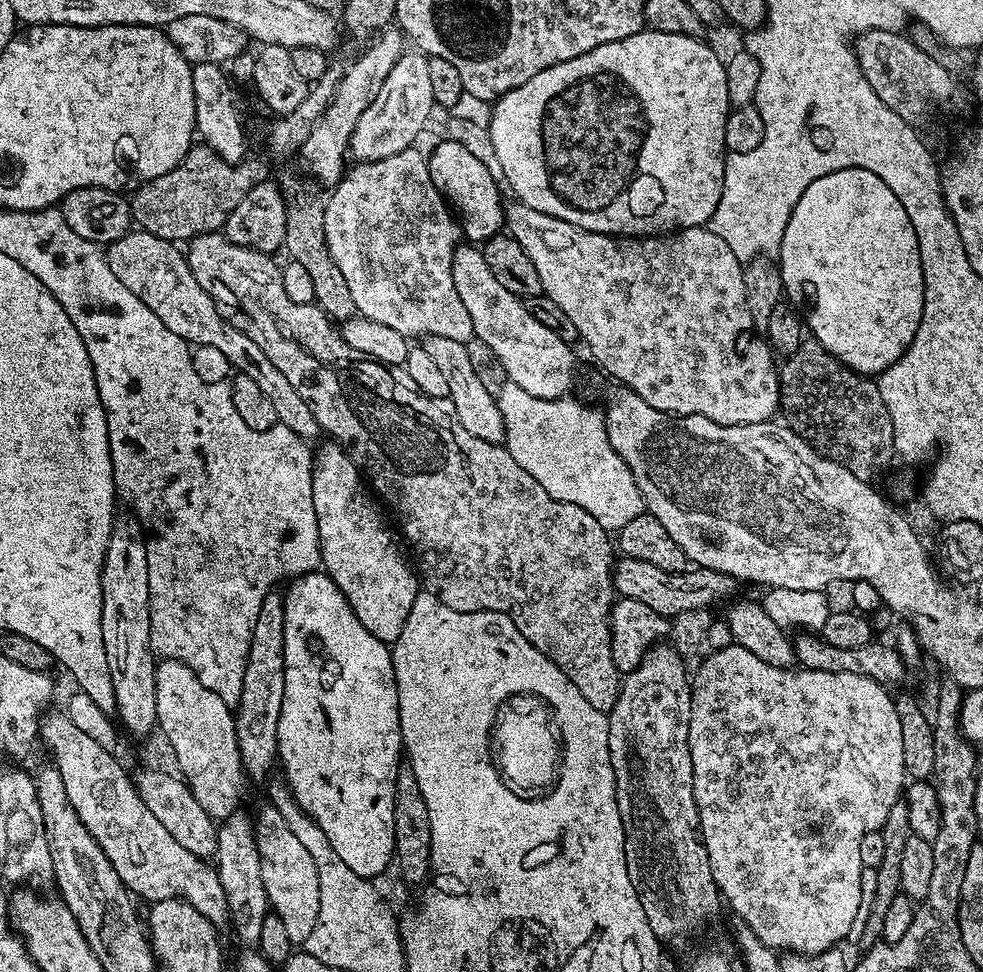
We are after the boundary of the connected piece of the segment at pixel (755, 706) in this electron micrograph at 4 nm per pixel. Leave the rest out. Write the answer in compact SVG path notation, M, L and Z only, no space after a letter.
M733 642L728 648L709 651L708 657L694 672L692 685L692 709L688 727L688 745L692 763L692 789L700 819L700 836L704 839L706 854L710 858L710 870L720 891L723 903L732 907L739 923L750 926L762 942L780 954L812 956L835 948L848 940L850 926L858 906L862 906L862 838L871 832L879 832L890 814L890 806L901 799L906 788L906 773L902 762L902 725L898 723L898 710L893 693L876 680L862 674L830 674L826 670L810 670L795 667L779 668L762 661L750 650Z

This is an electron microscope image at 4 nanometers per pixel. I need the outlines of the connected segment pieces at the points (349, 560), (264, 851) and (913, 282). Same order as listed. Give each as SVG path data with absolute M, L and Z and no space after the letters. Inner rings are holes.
M327 443L320 449L315 449L312 462L313 502L320 535L320 559L328 577L342 590L354 614L358 614L358 622L362 622L362 626L366 626L366 630L370 630L374 638L391 645L398 638L398 634L402 634L402 626L416 601L418 576L410 560L408 565L407 558L400 553L387 522L380 517L381 505L374 499L356 463L344 453L339 444Z
M265 806L260 812L260 820L255 821L256 845L262 862L262 886L266 886L271 911L282 918L286 935L293 946L303 945L318 922L318 869L314 867L314 858L302 847L294 830L286 826L282 814L271 806Z
M843 168L834 174L814 178L814 182L810 182L810 186L806 186L802 198L798 198L798 202L790 214L790 222L786 222L786 230L782 234L782 242L778 249L778 263L784 283L785 297L796 306L804 303L803 311L806 313L807 331L830 354L834 354L840 359L847 368L852 368L861 376L876 378L894 362L898 362L898 358L902 358L902 354L910 346L910 342L922 322L922 306L924 305L922 258L918 250L918 234L910 222L910 214L906 214L906 206L902 206L898 194L894 194L894 190L890 190L890 186L886 182L882 182L882 178L878 178L878 174L861 168Z

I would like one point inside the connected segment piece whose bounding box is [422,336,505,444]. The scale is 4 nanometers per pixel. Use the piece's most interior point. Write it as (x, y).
(476, 408)

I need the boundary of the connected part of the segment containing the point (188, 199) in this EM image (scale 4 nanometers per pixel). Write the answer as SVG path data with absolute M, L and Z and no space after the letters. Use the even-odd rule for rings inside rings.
M196 142L184 155L184 161L174 170L153 180L147 180L145 184L139 185L133 191L136 193L131 193L132 219L143 231L154 234L158 238L173 242L187 242L194 236L201 236L203 232L223 229L226 218L230 218L230 213L234 211L234 206L238 206L238 202L242 202L242 198L250 194L253 186L268 179L268 168L262 161L245 158L238 164L232 164L228 160L223 160L207 144Z

